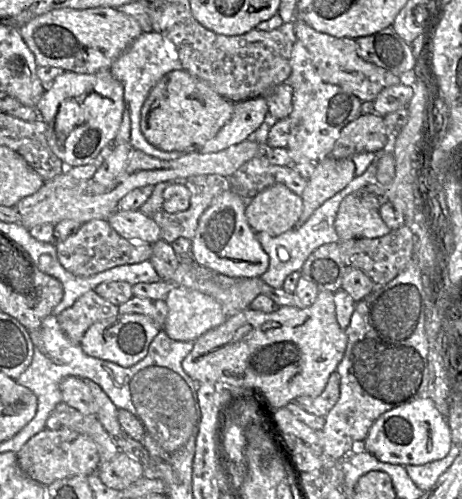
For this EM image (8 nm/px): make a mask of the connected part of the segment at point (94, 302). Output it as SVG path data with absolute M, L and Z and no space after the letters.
M91 290L79 297L71 307L62 311L57 316L57 320L66 337L80 345L85 332L91 325L118 314L119 306Z

